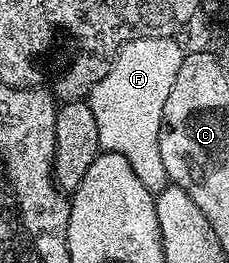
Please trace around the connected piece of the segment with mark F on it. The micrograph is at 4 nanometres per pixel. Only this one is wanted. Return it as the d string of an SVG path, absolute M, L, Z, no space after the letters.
M163 36L162 38L138 38L129 44L123 44L119 52L112 58L112 65L106 74L106 78L102 78L102 82L98 82L98 86L94 86L88 93L86 99L90 110L94 110L94 122L98 122L98 142L101 149L105 152L113 152L114 154L122 154L122 158L126 158L126 162L130 162L130 166L134 166L134 174L138 174L138 178L142 178L142 186L146 186L153 192L158 194L163 188L169 187L170 181L166 174L166 166L162 166L162 150L160 149L160 123L164 121L164 107L166 106L166 98L170 98L170 86L174 86L174 78L178 78L178 66L182 66L186 52L176 45L175 39Z

